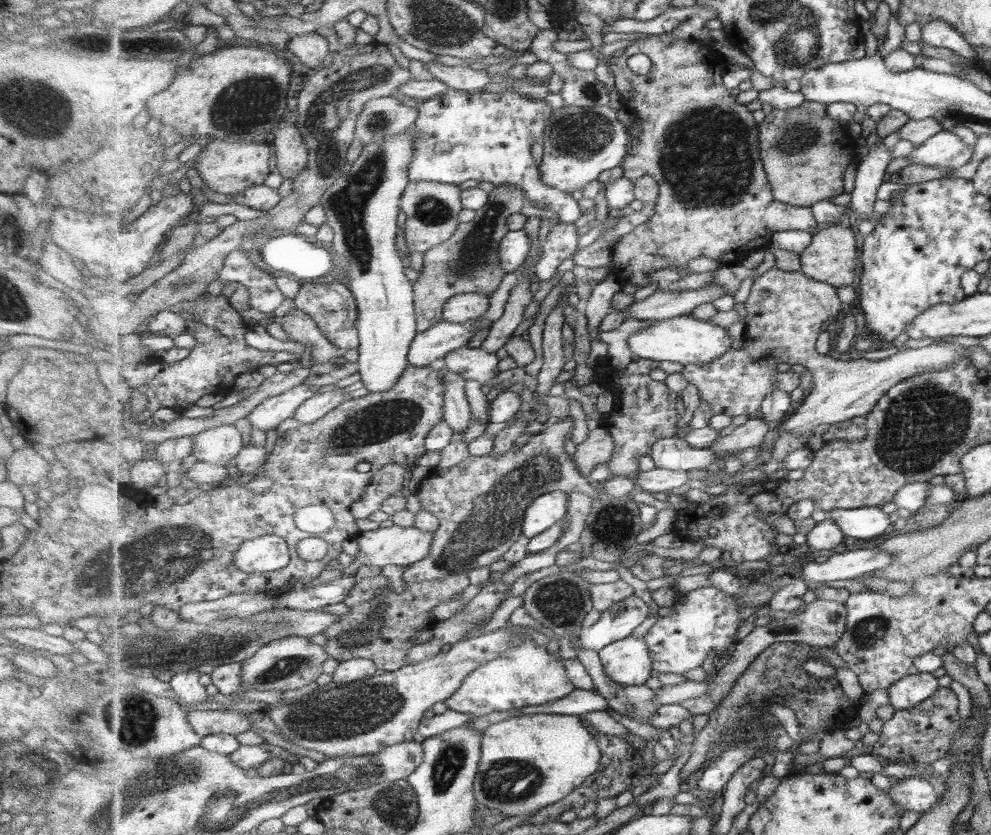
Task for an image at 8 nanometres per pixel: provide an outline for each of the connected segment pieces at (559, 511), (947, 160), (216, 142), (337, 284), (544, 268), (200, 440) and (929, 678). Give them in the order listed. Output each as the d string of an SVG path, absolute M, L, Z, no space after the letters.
M553 491L536 498L524 514L524 536L532 539L543 534L548 528L565 520L568 515L569 495L563 491Z
M949 130L939 132L906 156L915 166L932 166L933 168L952 168L965 166L973 158L974 146L967 146L959 136Z
M212 139L199 153L194 168L200 173L202 180L209 186L209 190L236 196L252 186L265 184L267 176L271 174L271 146L261 142L249 140L241 142L225 142L222 139Z
M342 279L328 280L324 283L305 283L294 298L296 307L313 317L326 337L339 351L353 350L360 347L360 332L356 327L359 318L358 302L353 291Z
M563 223L551 224L551 229L545 239L542 254L539 262L536 264L535 273L539 280L549 280L557 274L559 266L563 260L572 258L578 251L577 228L581 228L581 223Z
M224 424L211 430L206 430L197 436L195 441L194 456L197 460L207 465L224 465L235 462L244 448L243 434L233 424Z
M911 674L888 689L889 704L895 711L911 709L934 696L939 688L939 680L933 674Z

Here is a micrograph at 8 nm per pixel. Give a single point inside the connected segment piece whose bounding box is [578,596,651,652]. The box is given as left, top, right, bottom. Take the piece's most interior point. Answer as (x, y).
(618, 623)

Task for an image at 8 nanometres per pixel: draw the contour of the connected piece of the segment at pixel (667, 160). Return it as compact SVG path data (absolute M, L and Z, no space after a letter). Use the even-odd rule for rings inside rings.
M659 35L648 36L647 38L641 38L637 43L627 46L623 50L623 55L620 57L609 57L608 68L612 70L614 79L616 82L616 88L621 94L621 100L624 103L626 109L636 114L639 121L641 121L641 133L632 140L631 150L628 156L625 158L622 164L623 176L630 178L631 180L640 179L642 176L653 176L660 182L660 195L656 201L656 214L649 219L646 224L637 226L633 232L626 234L619 239L619 242L613 247L613 264L617 268L623 268L623 270L617 270L619 274L618 279L620 284L636 284L640 288L650 286L651 283L647 281L649 274L661 270L661 268L669 268L670 266L684 267L687 262L691 260L697 260L701 256L712 258L722 264L739 264L745 255L749 254L753 250L759 250L767 247L770 243L770 238L774 232L783 232L785 230L806 230L811 234L817 234L822 226L817 223L816 217L813 216L812 209L810 207L797 207L785 205L776 200L776 197L772 191L772 184L768 179L768 172L766 171L764 161L761 160L761 150L759 148L759 127L757 122L753 120L753 114L745 104L741 104L737 100L736 96L733 96L729 92L729 88L725 88L723 84L723 75L727 70L729 61L726 60L717 51L706 49L705 45L701 42L684 42L675 36ZM635 54L646 54L651 62L652 68L645 76L639 76L639 74L633 74L631 68L627 66L627 60Z

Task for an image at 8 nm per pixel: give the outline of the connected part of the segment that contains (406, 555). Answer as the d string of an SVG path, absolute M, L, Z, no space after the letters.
M393 524L390 527L379 527L375 530L365 531L357 536L360 553L346 571L356 573L360 565L374 565L380 568L389 565L409 567L411 564L425 560L431 554L433 539L435 539L433 532L423 532L415 526L403 528Z

